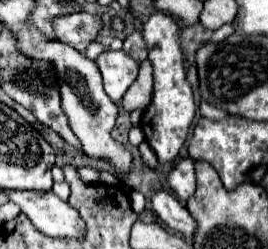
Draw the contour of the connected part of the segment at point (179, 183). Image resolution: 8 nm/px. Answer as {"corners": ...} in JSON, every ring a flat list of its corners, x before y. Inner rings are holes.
{"corners":[[185,157,171,173,169,173,169,185,177,193,181,203,187,203,187,199,195,193,195,169,191,165,191,157]]}

